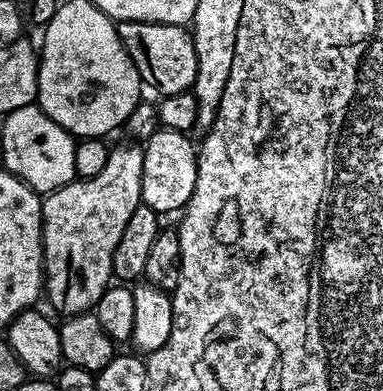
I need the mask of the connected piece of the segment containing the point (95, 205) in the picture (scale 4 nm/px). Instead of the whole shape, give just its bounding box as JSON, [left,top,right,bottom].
[43,141,143,316]

